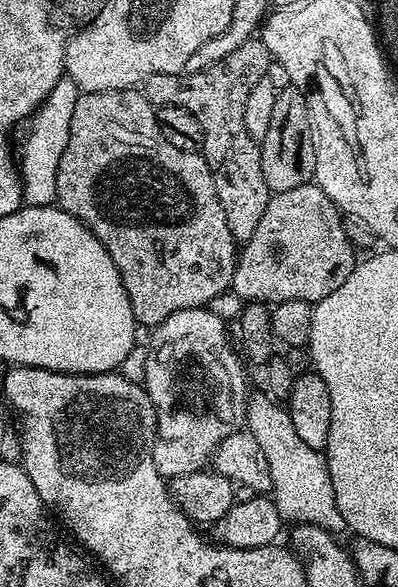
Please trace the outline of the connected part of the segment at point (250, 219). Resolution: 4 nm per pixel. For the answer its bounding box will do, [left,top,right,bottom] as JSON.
[142,37,274,241]

